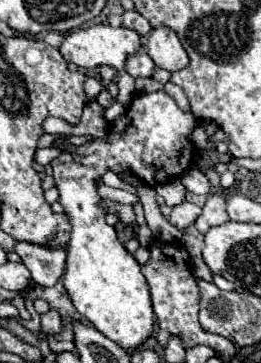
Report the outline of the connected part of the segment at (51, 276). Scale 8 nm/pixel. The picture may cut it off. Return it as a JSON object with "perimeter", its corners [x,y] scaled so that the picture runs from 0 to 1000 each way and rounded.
{"perimeter":[[[69,664],[61,697],[77,702],[84,725],[115,741],[123,769],[161,791],[215,785],[245,752],[253,691],[230,680],[184,680],[184,675]]]}

